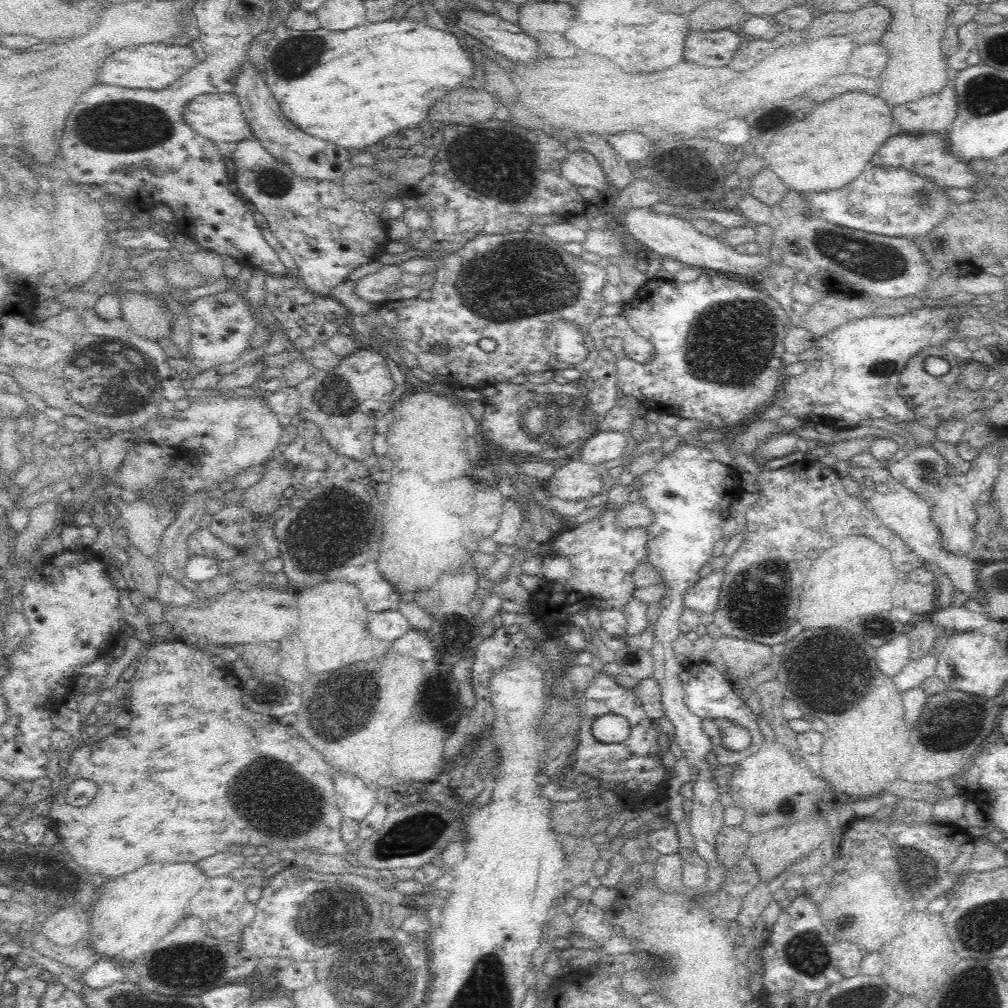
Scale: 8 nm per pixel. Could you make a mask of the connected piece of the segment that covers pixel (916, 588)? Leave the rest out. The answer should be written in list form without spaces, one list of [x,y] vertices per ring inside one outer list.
[[[901,583],[894,588],[894,606],[904,606],[917,617],[929,615],[935,608],[936,584]]]

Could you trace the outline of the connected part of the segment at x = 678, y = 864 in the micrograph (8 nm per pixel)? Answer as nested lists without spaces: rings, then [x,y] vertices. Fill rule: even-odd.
[[[679,852],[661,856],[654,864],[654,873],[651,875],[655,886],[666,894],[683,890],[682,882],[683,859]]]

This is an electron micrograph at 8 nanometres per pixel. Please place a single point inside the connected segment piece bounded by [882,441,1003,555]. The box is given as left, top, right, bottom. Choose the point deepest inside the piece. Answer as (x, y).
(952, 499)

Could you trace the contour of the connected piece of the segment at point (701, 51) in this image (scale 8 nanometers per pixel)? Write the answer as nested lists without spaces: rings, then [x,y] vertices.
[[[732,28],[718,32],[690,32],[686,38],[684,58],[698,66],[726,66],[738,50],[741,40],[741,36]]]

